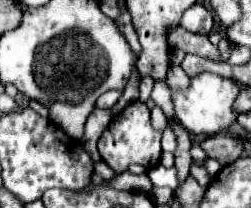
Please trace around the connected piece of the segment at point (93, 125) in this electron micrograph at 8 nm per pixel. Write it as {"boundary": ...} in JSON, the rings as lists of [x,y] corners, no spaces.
{"boundary":[[[94,108],[94,112],[88,116],[86,132],[84,132],[84,136],[82,136],[82,146],[84,146],[84,150],[92,156],[94,162],[100,160],[96,142],[98,142],[102,130],[108,126],[110,120],[112,120],[112,110],[102,110],[102,108]]]}

